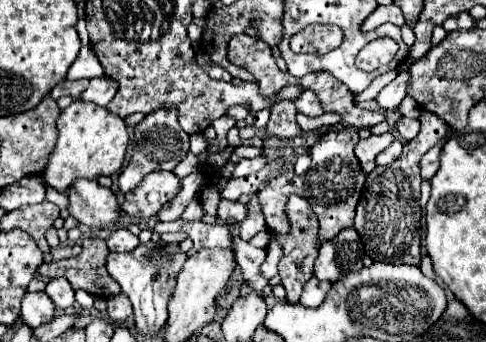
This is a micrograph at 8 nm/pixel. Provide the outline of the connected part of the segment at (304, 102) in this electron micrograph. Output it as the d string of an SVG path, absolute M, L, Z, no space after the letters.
M303 89L303 91L301 91L301 95L295 99L295 107L297 107L297 113L303 113L303 115L307 115L307 117L323 115L321 103L319 103L317 95L313 95L309 89Z

